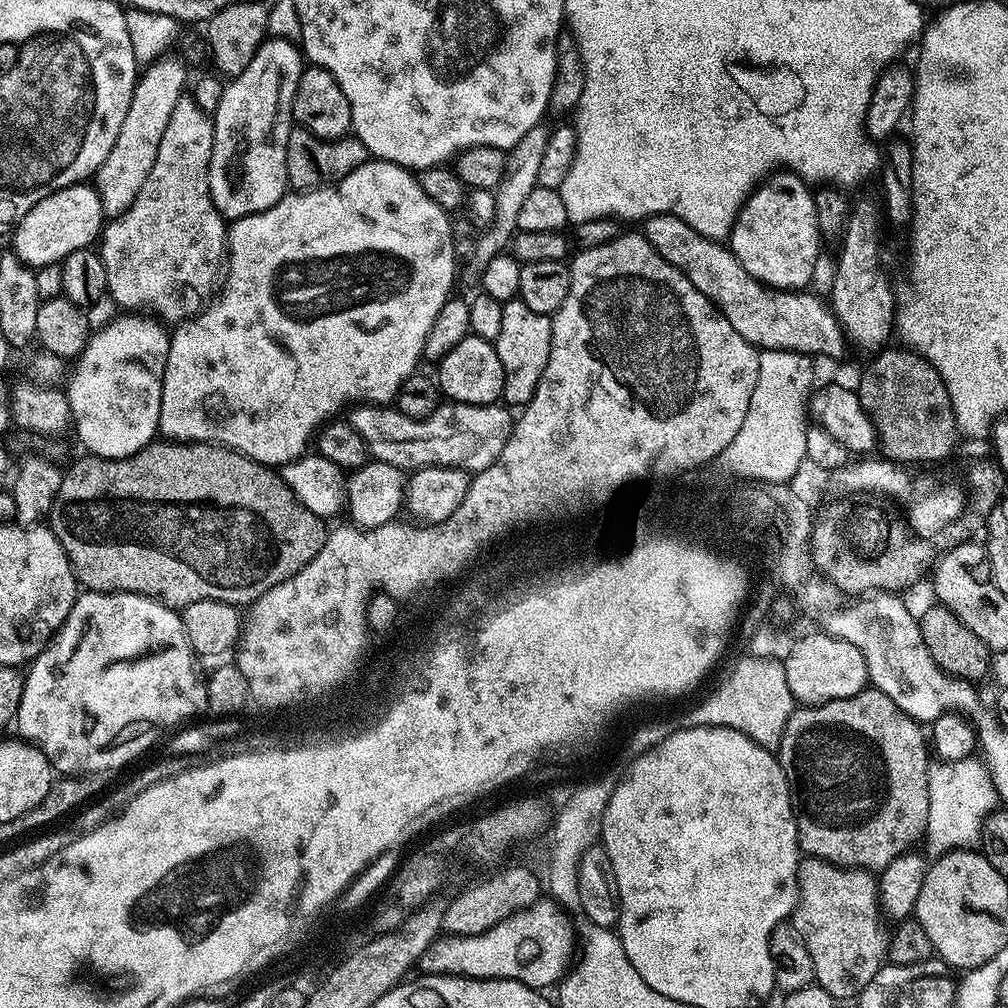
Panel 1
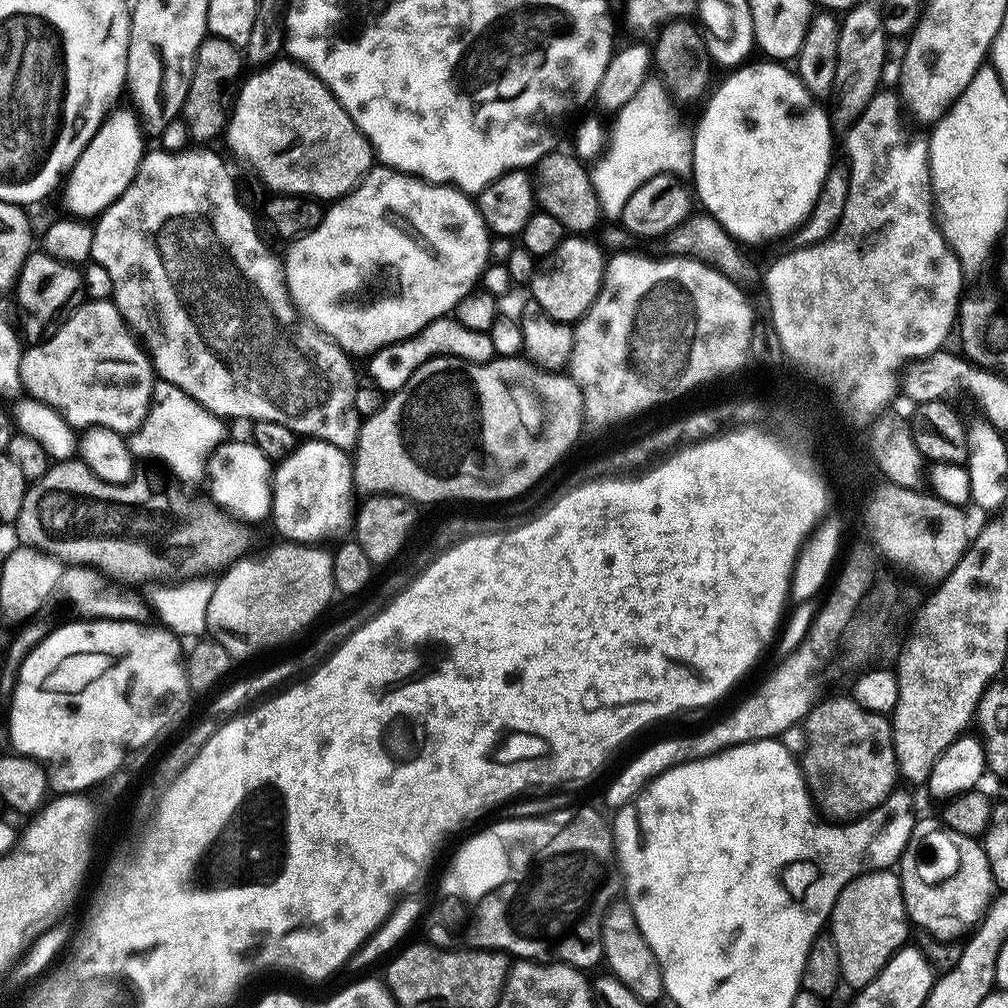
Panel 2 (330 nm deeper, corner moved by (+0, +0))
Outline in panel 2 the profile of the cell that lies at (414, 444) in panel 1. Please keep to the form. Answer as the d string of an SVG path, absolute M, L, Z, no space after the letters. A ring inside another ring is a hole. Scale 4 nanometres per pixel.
M145 151L140 168L136 171L136 177L130 182L128 189L107 210L101 212L95 221L92 229L94 234L92 260L98 266L102 266L106 274L110 274L111 299L129 328L137 337L142 338L155 375L161 380L186 390L186 394L190 394L194 402L198 402L215 416L221 418L233 416L236 420L248 420L247 422L257 420L278 422L296 433L297 437L325 440L326 443L339 448L351 449L355 445L358 428L355 423L344 424L344 415L353 411L358 381L352 373L351 362L353 361L349 353L339 348L320 329L298 318L292 301L288 299L288 288L284 284L284 269L281 261L277 257L275 260L271 250L264 248L263 242L260 241L260 236L256 233L256 220L240 205L240 200L236 197L236 184L232 181L223 158L216 152L190 151Z

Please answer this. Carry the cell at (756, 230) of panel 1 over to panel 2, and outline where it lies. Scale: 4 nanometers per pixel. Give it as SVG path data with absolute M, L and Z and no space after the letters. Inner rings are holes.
M780 62L752 63L745 63L729 71L725 75L728 77L717 88L715 85L711 89L707 97L708 105L692 136L690 177L693 180L691 183L694 185L695 199L704 203L703 211L714 217L733 240L760 244L763 240L776 240L784 235L787 237L810 214L824 185L824 179L833 167L834 124L826 108L824 113L824 108L820 105L823 103L808 93L791 67Z

